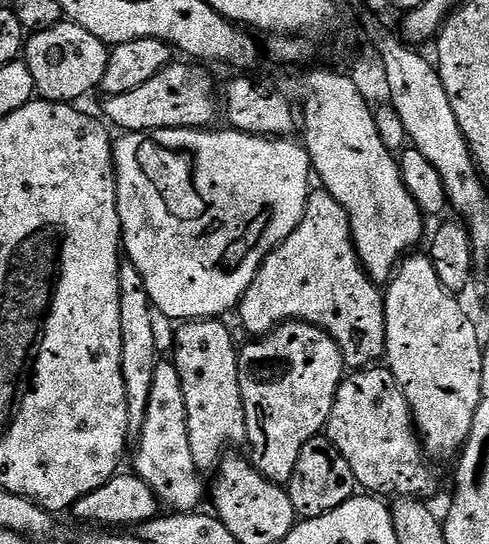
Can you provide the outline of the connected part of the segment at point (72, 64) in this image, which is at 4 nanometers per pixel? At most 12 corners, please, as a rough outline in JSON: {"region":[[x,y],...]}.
{"region":[[76,23],[27,36],[36,95],[71,104],[97,90],[109,48]]}

